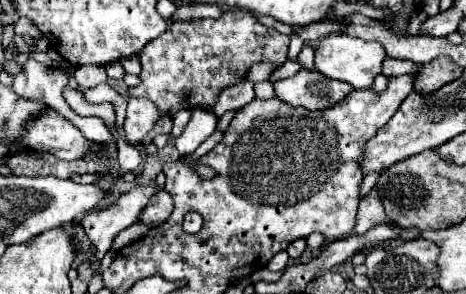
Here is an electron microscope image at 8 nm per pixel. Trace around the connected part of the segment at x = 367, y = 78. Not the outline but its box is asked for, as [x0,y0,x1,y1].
[314,34,386,88]

